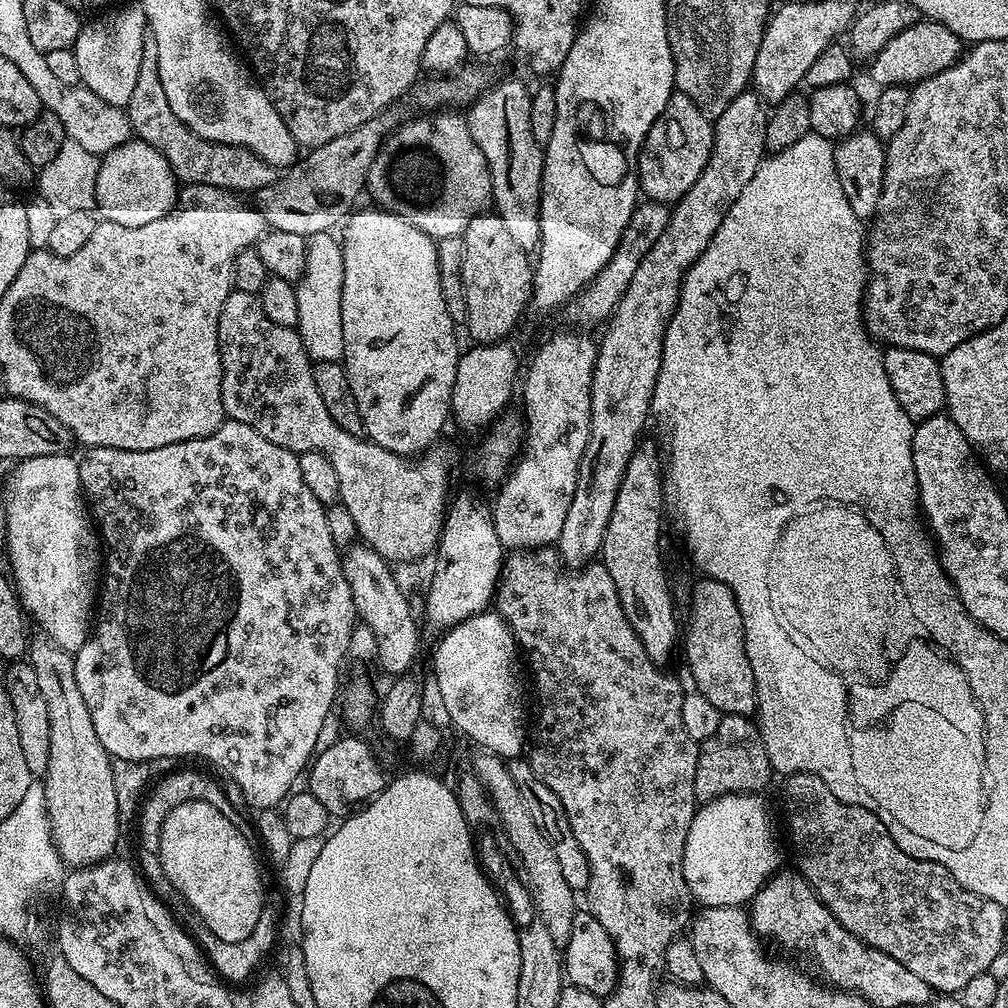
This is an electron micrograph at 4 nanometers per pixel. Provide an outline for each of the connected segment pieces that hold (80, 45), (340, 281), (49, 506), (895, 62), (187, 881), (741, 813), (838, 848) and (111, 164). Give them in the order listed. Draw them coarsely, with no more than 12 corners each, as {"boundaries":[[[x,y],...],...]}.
{"boundaries":[[[143,5],[83,23],[81,83],[125,109],[148,31]],[[307,237],[296,284],[313,361],[343,361],[344,249]],[[72,454],[21,460],[8,490],[14,587],[75,654],[102,540]],[[922,18],[870,61],[881,89],[915,86],[961,59],[962,41]],[[201,800],[160,831],[169,885],[222,944],[262,924],[238,824]],[[756,794],[692,815],[682,874],[697,905],[747,905],[777,871]],[[817,776],[785,780],[799,875],[940,994],[999,954],[1005,905],[903,852]],[[132,138],[103,155],[96,208],[146,226],[175,208],[165,156]]]}

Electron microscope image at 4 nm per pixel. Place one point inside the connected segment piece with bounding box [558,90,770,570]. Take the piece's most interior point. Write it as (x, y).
(629, 355)

